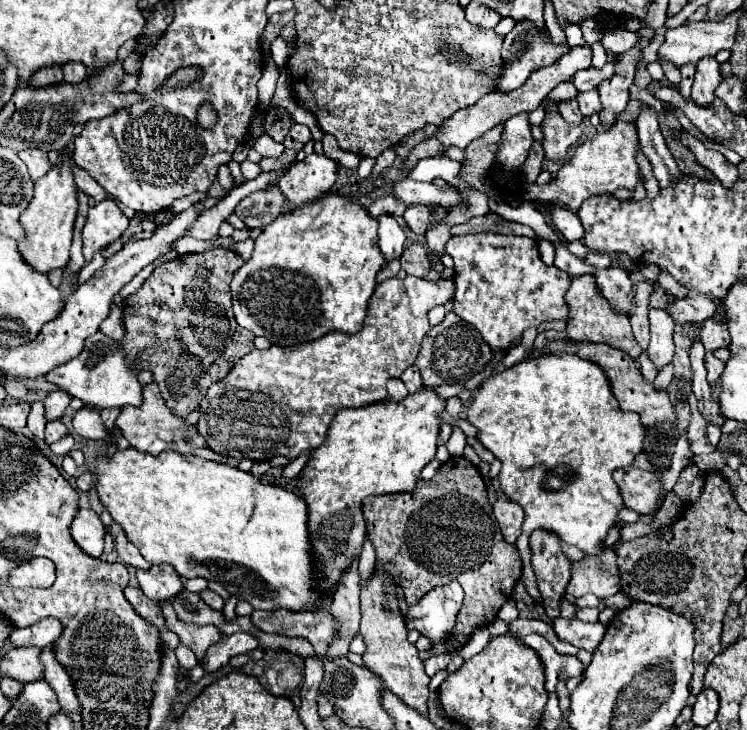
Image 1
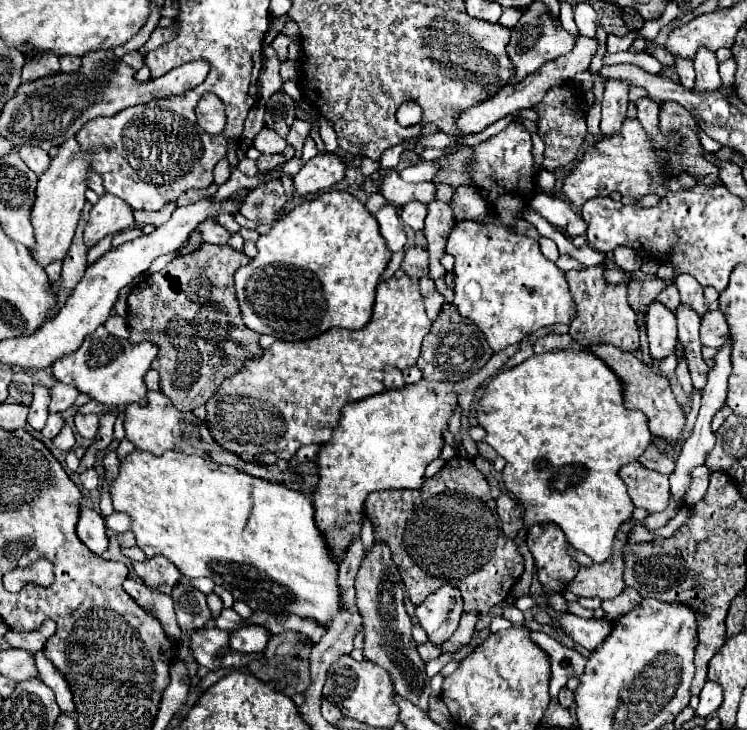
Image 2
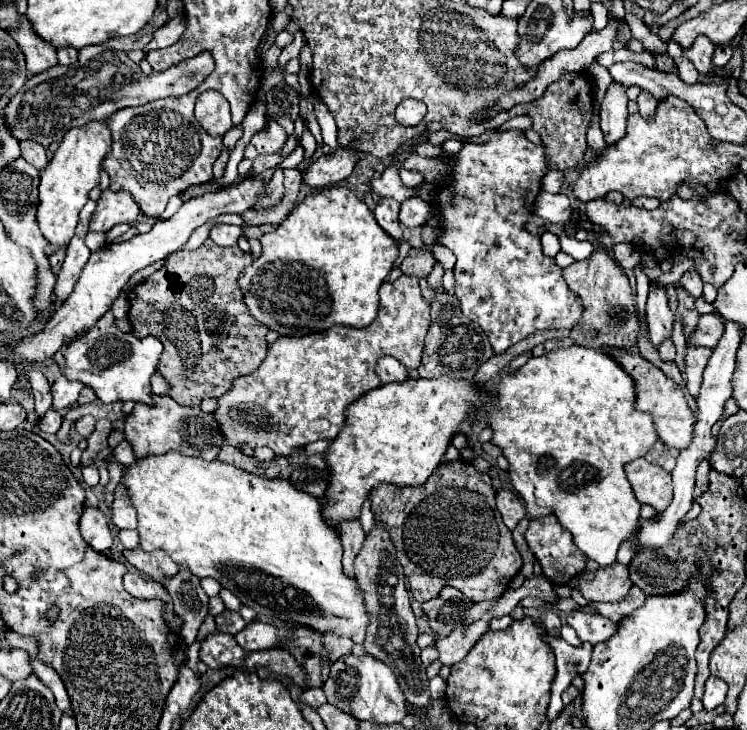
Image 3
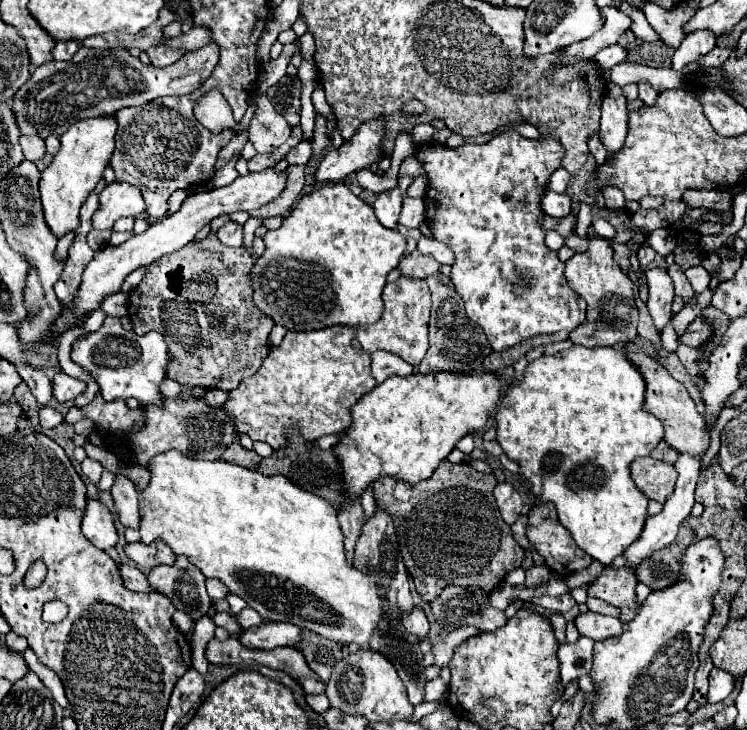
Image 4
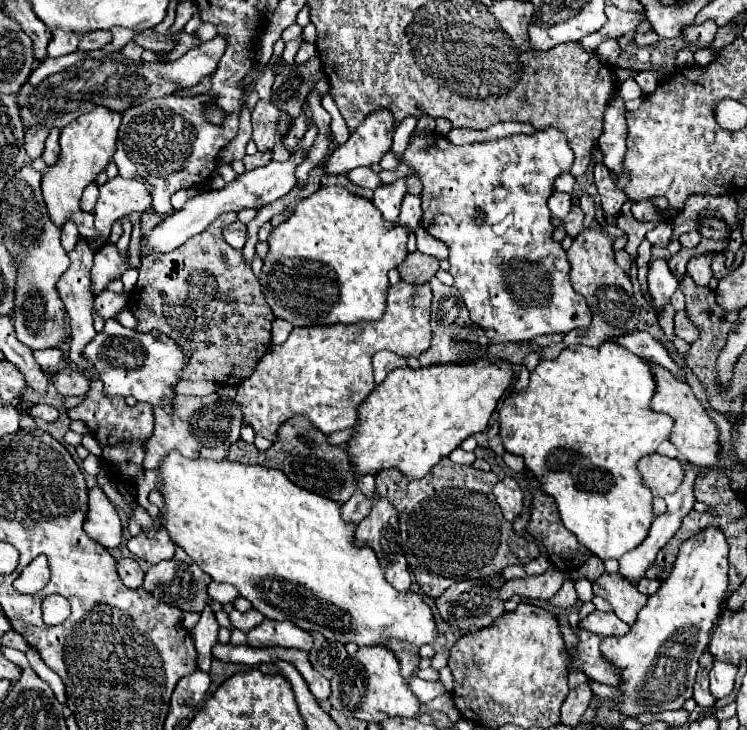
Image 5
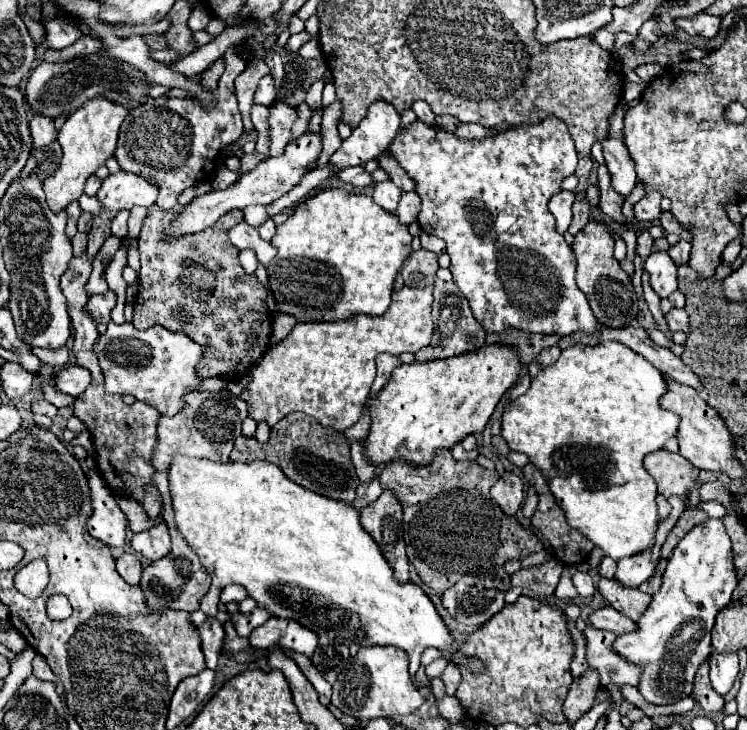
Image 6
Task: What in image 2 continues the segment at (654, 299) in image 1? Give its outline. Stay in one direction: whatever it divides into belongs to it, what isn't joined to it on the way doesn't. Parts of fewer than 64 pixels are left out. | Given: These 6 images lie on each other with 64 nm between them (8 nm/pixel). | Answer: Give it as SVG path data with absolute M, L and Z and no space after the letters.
M670 284L670 286L666 286L660 294L658 294L658 298L656 298L656 302L660 302L660 304L666 304L672 312L676 312L676 308L678 308L678 304L680 304L680 296L678 296L678 288L674 286L674 284Z

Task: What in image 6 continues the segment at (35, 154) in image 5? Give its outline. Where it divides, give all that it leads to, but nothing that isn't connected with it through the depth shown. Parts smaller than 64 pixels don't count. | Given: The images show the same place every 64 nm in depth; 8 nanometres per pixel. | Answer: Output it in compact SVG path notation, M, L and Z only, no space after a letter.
M40 114L32 116L30 132L32 132L32 152L50 144L58 134L56 128L54 128L54 120L50 120L46 116L40 116Z

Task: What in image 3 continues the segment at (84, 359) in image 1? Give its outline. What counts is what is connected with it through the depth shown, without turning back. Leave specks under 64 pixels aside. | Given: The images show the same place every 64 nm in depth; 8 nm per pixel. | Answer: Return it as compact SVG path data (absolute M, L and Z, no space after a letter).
M108 312L90 332L82 338L72 342L64 352L64 366L60 368L62 376L68 380L78 380L84 386L92 388L96 398L110 404L110 402L144 402L150 404L152 390L150 378L156 372L158 358L162 354L162 342L154 336L144 340L134 338L132 334L124 334L112 326L114 316Z

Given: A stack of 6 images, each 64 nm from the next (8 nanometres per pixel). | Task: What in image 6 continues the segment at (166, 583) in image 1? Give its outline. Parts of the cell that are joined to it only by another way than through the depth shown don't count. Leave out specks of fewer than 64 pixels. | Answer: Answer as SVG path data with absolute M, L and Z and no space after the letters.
M162 522L150 530L134 534L134 538L130 540L130 546L152 562L164 558L170 552L170 534L166 524Z

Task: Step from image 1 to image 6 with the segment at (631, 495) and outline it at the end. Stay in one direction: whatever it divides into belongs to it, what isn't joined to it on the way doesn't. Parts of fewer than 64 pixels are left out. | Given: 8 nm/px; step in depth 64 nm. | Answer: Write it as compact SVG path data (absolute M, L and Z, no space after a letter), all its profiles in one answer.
M668 450L652 452L644 458L644 468L656 480L658 494L666 498L690 492L696 486L696 470L680 454L672 454Z

